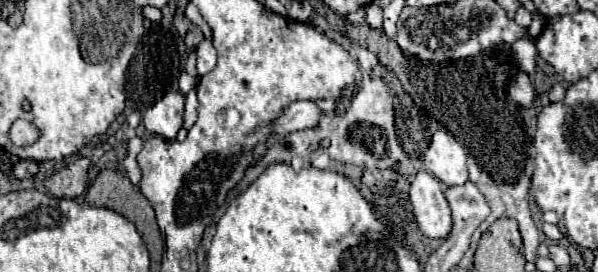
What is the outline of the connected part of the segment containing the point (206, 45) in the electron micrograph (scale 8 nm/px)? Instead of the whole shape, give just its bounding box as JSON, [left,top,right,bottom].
[195,39,217,75]

